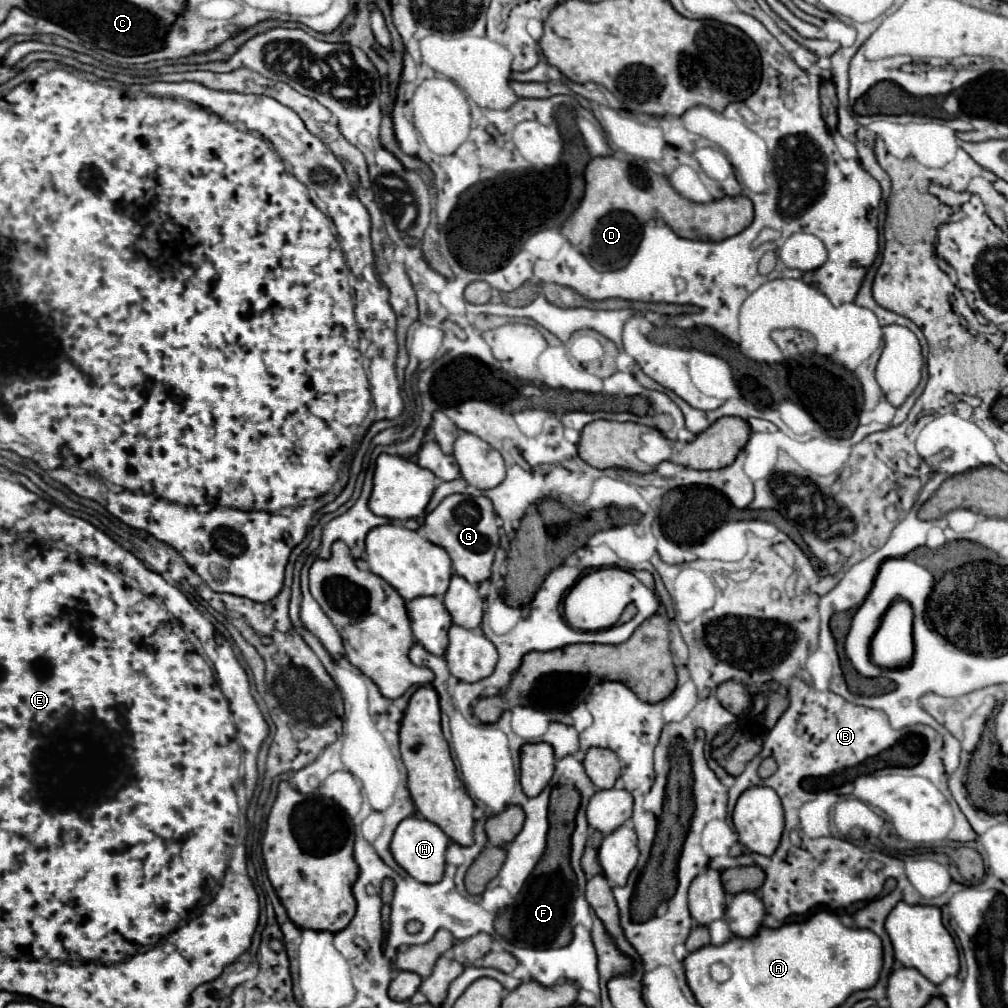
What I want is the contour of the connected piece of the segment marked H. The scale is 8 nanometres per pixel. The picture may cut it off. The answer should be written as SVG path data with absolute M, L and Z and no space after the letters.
M409 816L405 818L391 840L391 854L395 858L395 862L409 874L413 876L417 882L425 882L425 884L435 884L443 878L443 870L445 870L445 850L449 846L449 838L445 836L445 832L431 824L425 818L419 816Z

